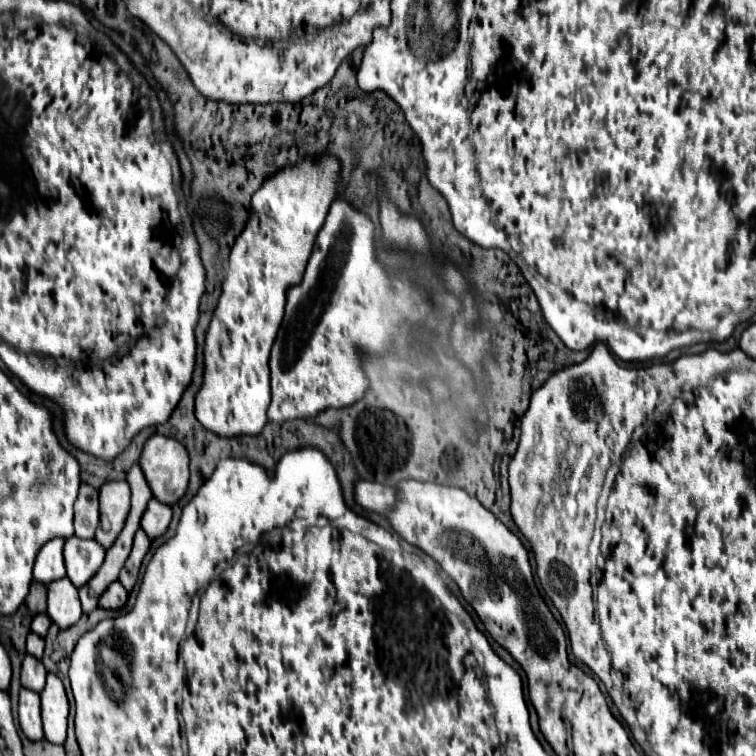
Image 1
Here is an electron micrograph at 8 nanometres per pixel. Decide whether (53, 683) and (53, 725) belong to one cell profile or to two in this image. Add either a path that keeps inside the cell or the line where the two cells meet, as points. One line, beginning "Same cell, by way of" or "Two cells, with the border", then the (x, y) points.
Same cell, by way of (57, 704)

